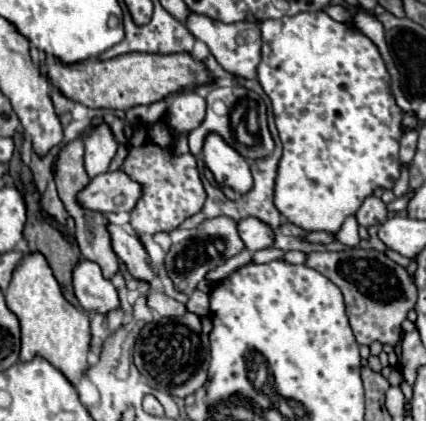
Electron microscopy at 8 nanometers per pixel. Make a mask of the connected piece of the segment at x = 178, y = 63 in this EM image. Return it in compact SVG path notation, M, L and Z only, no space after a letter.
M123 54L111 60L87 60L77 64L61 64L57 58L45 60L43 76L69 100L81 102L89 108L129 110L137 104L151 104L165 100L185 86L209 82L209 72L203 62L193 60L189 54Z

